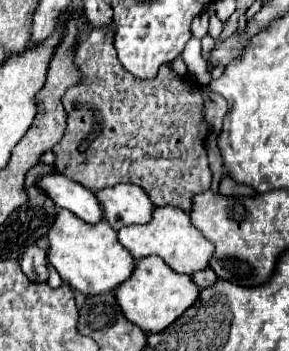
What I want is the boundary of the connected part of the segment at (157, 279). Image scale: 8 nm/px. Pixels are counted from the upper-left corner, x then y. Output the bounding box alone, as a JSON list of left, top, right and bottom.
[114,255,198,333]

